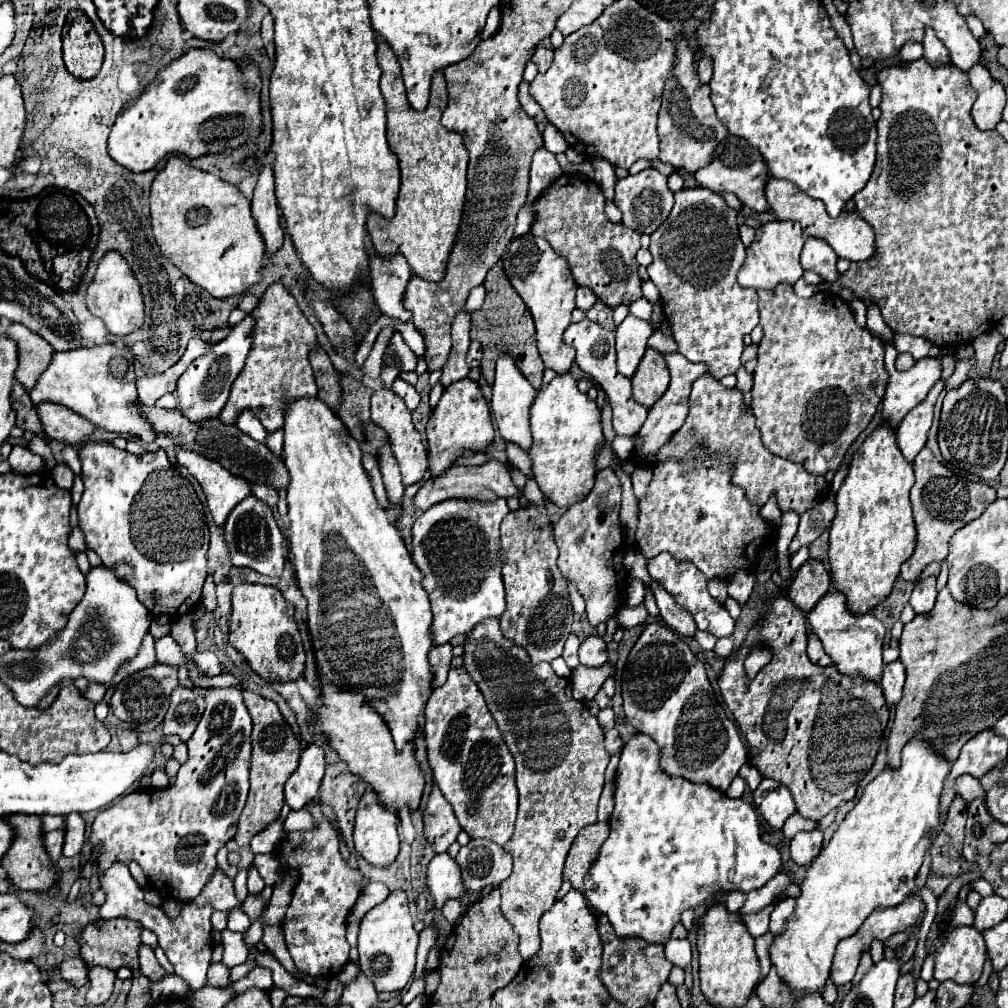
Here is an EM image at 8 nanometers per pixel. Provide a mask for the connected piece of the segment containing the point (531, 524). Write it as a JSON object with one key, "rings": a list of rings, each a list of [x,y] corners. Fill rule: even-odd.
{"rings":[[[534,506],[518,508],[518,512],[510,512],[502,520],[500,534],[502,534],[502,580],[506,586],[506,610],[500,616],[500,628],[506,638],[514,640],[528,652],[532,664],[550,662],[562,654],[564,642],[572,632],[572,620],[574,620],[572,618],[574,610],[566,592],[566,580],[556,566],[558,548],[552,538],[550,518],[534,510]]]}

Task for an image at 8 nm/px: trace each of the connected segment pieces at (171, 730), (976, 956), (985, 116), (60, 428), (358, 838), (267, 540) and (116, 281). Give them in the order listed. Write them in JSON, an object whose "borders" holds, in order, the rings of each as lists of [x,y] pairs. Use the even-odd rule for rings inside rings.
{"borders":[[[[176,688],[170,694],[170,708],[164,718],[164,734],[178,734],[184,742],[194,734],[206,704],[188,688]]],[[[974,926],[946,930],[944,940],[936,940],[930,950],[936,950],[934,978],[938,982],[954,980],[959,985],[975,984],[982,976],[986,946],[982,934]]],[[[976,64],[966,72],[970,86],[976,90],[978,98],[972,106],[972,118],[980,130],[992,130],[1002,118],[1002,106],[1004,106],[1004,86],[990,76],[990,72]]],[[[42,402],[42,404],[34,404],[34,408],[46,434],[52,440],[74,446],[92,434],[90,420],[78,416],[76,412],[70,412],[70,408],[62,408],[62,404]]],[[[366,792],[360,800],[354,822],[356,852],[376,868],[390,866],[398,856],[398,816],[380,804],[376,792]]],[[[248,496],[242,500],[226,518],[224,524],[224,540],[230,550],[230,562],[234,566],[246,566],[260,574],[268,576],[280,576],[284,570],[284,552],[282,552],[282,532],[276,526],[276,520],[270,512],[272,508],[266,506],[262,500]]],[[[108,252],[96,270],[96,276],[86,292],[86,306],[88,310],[98,316],[106,330],[114,336],[128,336],[144,324],[144,300],[138,280],[134,278],[128,262],[118,252]]]]}

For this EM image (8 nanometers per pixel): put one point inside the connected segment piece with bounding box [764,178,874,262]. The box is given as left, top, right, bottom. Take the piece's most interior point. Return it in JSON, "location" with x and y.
{"location":[853,239]}

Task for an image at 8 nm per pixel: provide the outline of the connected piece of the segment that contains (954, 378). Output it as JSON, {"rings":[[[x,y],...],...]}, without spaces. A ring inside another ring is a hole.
{"rings":[[[964,358],[964,360],[958,360],[956,362],[956,370],[954,374],[950,376],[950,380],[946,382],[946,388],[954,388],[954,386],[960,386],[966,378],[968,378],[968,372],[970,368],[974,366],[974,358]]]}

